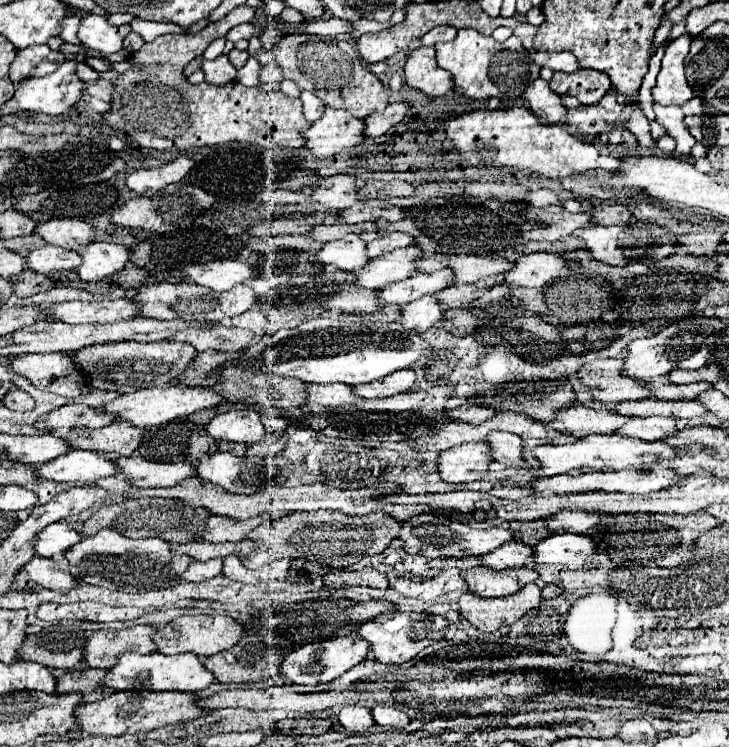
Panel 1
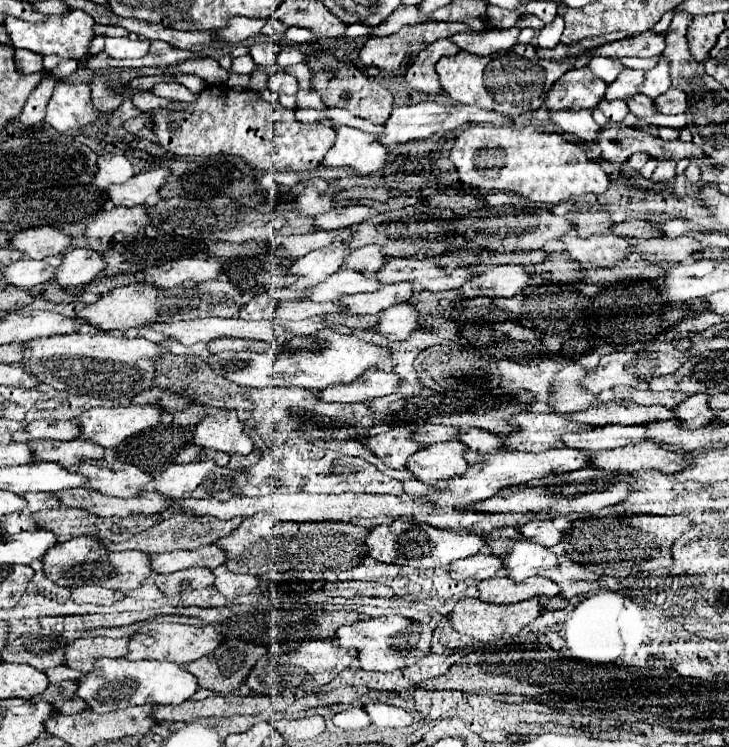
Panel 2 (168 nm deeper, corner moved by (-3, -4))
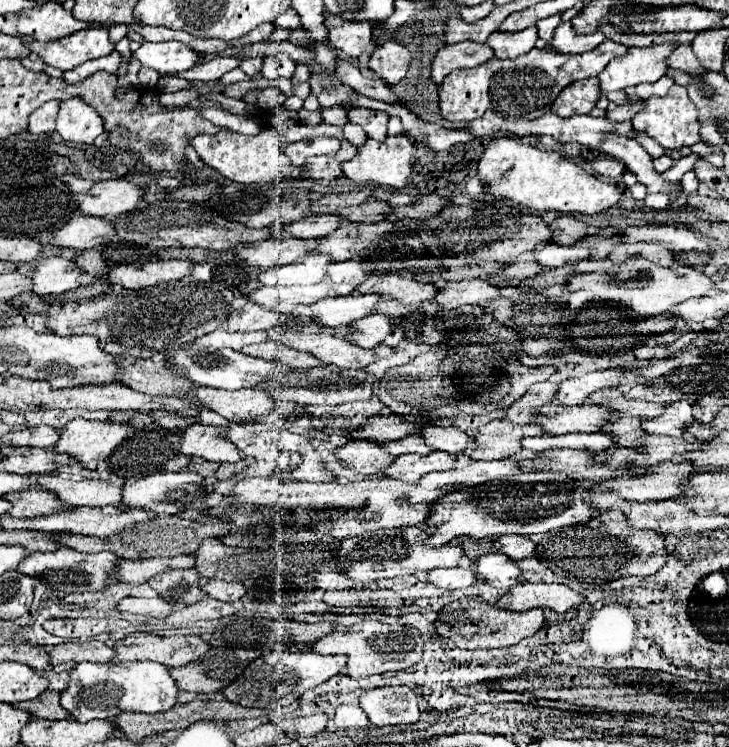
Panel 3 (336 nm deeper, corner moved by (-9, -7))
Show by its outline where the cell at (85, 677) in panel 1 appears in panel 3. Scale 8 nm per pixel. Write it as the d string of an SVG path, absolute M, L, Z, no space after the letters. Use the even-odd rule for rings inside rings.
M45 690L45 692L43 692L41 696L37 696L35 700L19 702L17 708L25 708L25 710L29 710L33 716L45 718L45 720L63 720L63 718L71 718L71 714L69 714L65 708L61 708L59 696L61 696L61 692Z

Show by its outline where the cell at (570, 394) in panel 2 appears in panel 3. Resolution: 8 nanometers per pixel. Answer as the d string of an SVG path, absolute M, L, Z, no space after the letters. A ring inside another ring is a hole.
M553 382L533 384L533 386L531 386L517 402L513 402L513 406L507 410L507 420L515 422L515 424L533 422L535 416L539 414L539 408L541 408L541 406L555 402L555 388L559 388L559 384L553 384Z

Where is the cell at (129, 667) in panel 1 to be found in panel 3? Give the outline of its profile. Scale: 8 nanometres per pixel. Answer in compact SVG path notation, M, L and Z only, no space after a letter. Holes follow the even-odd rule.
M81 662L75 670L71 670L69 686L61 692L61 706L73 714L75 720L87 722L87 720L109 720L119 716L121 712L165 712L177 702L177 684L171 680L169 668L159 662L107 662L107 664L93 664L93 662Z

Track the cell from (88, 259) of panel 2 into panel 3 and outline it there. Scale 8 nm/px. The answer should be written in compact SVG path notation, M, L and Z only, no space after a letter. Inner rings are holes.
M63 256L41 260L35 264L33 292L39 296L49 296L75 290L81 286L83 274L85 272L75 264L75 260L67 260Z

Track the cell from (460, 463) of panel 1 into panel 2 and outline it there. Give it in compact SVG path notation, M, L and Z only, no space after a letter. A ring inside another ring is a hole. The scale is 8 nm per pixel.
M459 441L435 443L413 453L405 469L409 469L417 481L435 485L445 477L465 473L467 461L463 459L463 453L465 453L465 445L461 445Z

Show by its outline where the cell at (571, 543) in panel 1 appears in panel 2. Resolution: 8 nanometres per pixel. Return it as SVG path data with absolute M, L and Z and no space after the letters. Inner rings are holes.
M517 541L503 555L503 567L511 581L521 583L533 575L543 575L547 569L557 569L557 559L559 557L549 553L547 547L529 541Z

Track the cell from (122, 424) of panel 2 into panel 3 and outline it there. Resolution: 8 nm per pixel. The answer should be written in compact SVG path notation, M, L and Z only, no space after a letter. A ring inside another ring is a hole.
M75 418L61 430L61 438L53 450L71 454L85 464L85 468L93 470L101 460L107 460L117 446L131 438L131 434L133 428L127 422Z

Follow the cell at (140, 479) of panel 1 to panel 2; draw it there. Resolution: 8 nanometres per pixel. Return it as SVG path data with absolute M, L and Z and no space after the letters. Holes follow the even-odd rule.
M83 461L79 465L69 467L69 471L81 473L83 477L87 477L87 483L85 483L87 489L99 491L107 497L119 497L119 499L139 495L141 485L145 485L145 481L151 481L151 475L143 473L135 465L125 465L123 471L111 471L107 467L99 467L93 461Z

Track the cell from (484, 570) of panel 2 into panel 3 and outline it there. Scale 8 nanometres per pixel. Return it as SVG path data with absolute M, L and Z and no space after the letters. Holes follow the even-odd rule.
M455 566L455 568L439 568L439 570L431 570L423 576L427 582L439 586L439 588L447 588L447 590L453 590L453 588L467 588L471 584L475 584L479 580L479 576L475 576L475 570L471 568L461 568L461 566Z

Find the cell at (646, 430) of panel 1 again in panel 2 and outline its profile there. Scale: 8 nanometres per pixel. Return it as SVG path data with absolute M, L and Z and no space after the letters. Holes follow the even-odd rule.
M603 425L603 427L595 427L591 431L585 433L567 433L563 435L559 441L565 447L571 449L591 449L591 451L599 451L599 449L613 449L613 447L621 447L627 443L637 443L645 437L647 427L639 425L639 427L625 427L625 425Z

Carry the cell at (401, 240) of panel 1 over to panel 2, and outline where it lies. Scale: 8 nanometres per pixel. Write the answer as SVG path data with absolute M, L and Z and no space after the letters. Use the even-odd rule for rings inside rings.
M367 245L353 253L349 253L343 261L345 269L353 269L357 273L375 273L379 265L385 263L385 255L381 253L379 245Z

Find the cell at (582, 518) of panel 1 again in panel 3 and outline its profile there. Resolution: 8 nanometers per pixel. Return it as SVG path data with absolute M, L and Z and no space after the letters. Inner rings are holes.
M519 534L497 538L495 548L515 560L523 560L537 554L537 542L533 542L529 536L519 536Z

